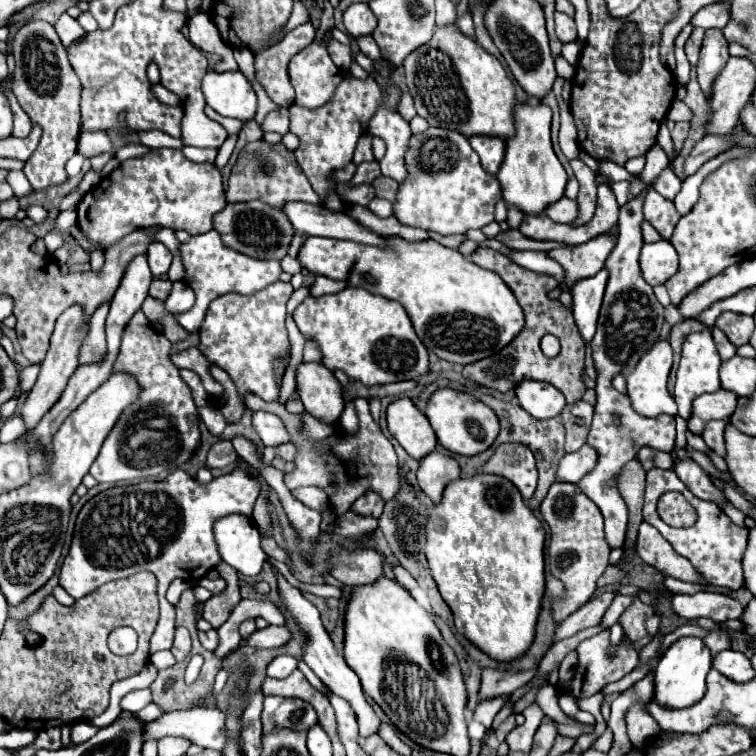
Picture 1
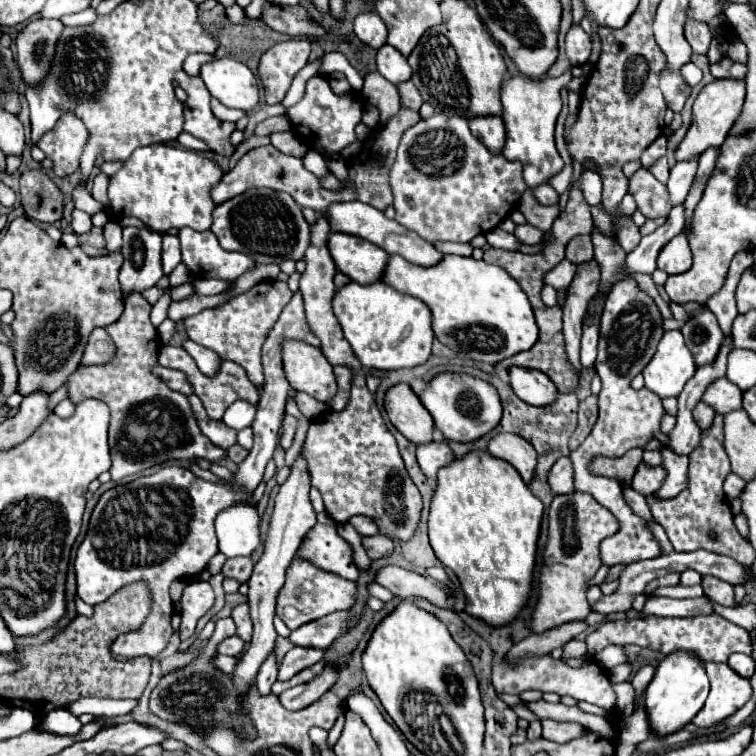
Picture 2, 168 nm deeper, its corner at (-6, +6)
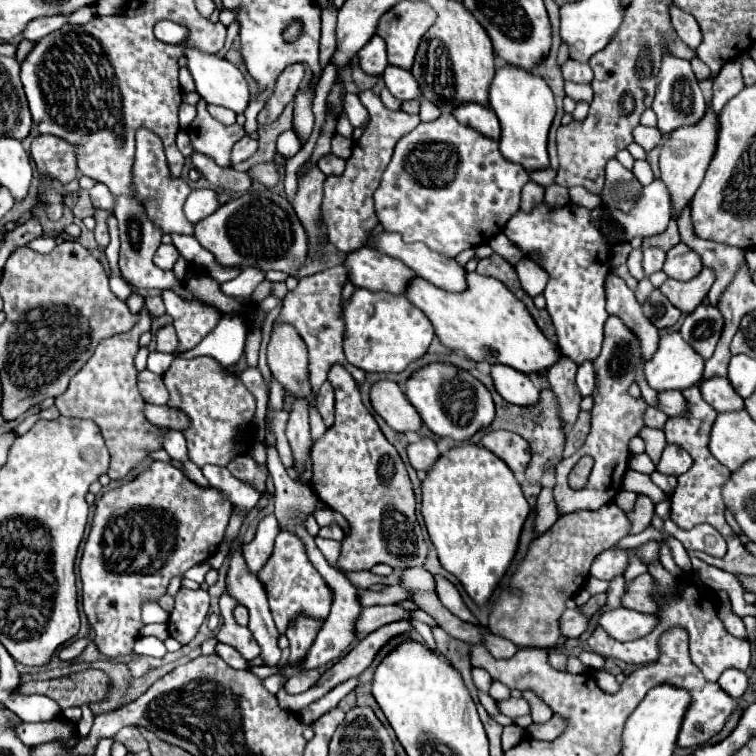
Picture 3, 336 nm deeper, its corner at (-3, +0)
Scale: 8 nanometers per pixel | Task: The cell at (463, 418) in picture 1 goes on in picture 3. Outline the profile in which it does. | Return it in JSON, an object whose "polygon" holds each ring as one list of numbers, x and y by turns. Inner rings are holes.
{"polygon":[[429,363,417,369,407,379,407,399,419,411,423,423,439,437,451,437,457,443,467,441,477,431,487,429,495,417,495,403,487,387,475,379,469,371,447,365,447,363]]}

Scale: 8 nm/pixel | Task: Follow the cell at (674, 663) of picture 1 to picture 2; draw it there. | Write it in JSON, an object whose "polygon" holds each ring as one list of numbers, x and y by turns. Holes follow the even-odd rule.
{"polygon":[[678,649,678,653,666,655,664,661,656,667,656,675,646,689,646,711,652,731,660,737,680,731,702,709,708,697,708,689,710,681,700,657,694,657,694,653,686,653,686,649]]}

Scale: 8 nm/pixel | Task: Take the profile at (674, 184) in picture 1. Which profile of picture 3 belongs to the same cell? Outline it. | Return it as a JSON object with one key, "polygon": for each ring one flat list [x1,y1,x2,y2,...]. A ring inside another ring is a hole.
{"polygon":[[635,161,631,173,635,175,635,179,641,183,641,185,649,185,653,181,653,173,651,173,651,167,647,161]]}

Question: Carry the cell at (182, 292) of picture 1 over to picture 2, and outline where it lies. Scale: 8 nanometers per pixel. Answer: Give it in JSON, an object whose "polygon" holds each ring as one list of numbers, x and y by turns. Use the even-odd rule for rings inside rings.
{"polygon":[[194,279,192,285,196,289,196,295,216,295,216,293,226,291,232,283,218,281,218,279]]}

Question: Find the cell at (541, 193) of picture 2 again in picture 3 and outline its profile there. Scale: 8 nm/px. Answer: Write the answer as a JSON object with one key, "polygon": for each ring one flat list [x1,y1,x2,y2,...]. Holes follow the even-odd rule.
{"polygon":[[533,181,525,183,525,187,521,191,521,209,523,211,531,211,541,201,543,201,543,187,533,183]]}

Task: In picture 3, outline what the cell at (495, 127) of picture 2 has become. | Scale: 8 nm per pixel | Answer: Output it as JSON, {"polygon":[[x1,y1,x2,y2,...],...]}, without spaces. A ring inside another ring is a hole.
{"polygon":[[463,103,463,107,455,107,453,117,483,135,491,139,499,139,501,129,499,129,499,119,495,119,495,113,489,107,483,107,481,103]]}

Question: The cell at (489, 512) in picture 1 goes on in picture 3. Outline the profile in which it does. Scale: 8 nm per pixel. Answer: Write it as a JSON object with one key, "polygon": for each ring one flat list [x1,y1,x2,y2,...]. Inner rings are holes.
{"polygon":[[461,443,443,453,437,459,435,467,427,471,427,477,421,483,421,493,423,493,421,515,429,539,437,549,443,569,461,581,461,585,477,605,483,605,497,587,499,579,509,569,513,555,517,551,521,527,531,511,527,499,523,499,521,487,513,471,507,467,507,463,503,463,503,459,499,459,495,453,487,451,485,447,473,443]]}

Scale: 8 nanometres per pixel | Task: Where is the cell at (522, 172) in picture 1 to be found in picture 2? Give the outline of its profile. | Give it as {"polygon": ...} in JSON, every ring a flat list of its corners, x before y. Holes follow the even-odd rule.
{"polygon":[[566,69,558,79,528,79,528,77,510,77,502,85,502,105,504,105,504,125,506,125,506,145,502,155,508,161,520,161,524,167,524,181,528,189,534,189,542,183,548,183,564,167,562,157,556,151,554,143,554,125,562,109,560,89,572,81,572,69]]}

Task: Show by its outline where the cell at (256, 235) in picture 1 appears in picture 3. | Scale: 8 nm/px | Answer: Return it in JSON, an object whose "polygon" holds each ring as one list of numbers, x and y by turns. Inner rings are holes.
{"polygon":[[249,191,195,225,193,237,215,255,219,265,257,267,261,271,285,271,295,275,307,259,309,239,291,203,273,191],[277,223,277,225,275,225],[277,235,277,241,275,241]]}

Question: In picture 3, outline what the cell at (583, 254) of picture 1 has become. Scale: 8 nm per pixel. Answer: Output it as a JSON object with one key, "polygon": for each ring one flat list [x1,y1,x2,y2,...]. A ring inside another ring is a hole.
{"polygon":[[561,357,557,367,553,365,553,369,547,371,549,389,553,391,553,395,559,403,559,419,563,421,563,427,573,425,579,415,581,395,575,385,575,373,577,373,577,367,573,361,569,363,567,357]]}

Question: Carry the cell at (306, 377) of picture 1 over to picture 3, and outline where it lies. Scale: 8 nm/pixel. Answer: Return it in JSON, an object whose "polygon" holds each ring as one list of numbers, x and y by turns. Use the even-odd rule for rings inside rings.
{"polygon":[[275,323,267,345,267,363,273,377,293,395,311,395,307,371,307,347,295,327]]}

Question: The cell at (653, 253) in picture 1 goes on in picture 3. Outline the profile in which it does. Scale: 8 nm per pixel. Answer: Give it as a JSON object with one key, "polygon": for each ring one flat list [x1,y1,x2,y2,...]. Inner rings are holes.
{"polygon":[[685,243,675,245,669,253,667,253,667,261,663,265,663,271,679,281,689,281,693,277,699,275,699,271,703,269,703,261,699,259,699,255,695,255,695,251,691,251]]}

